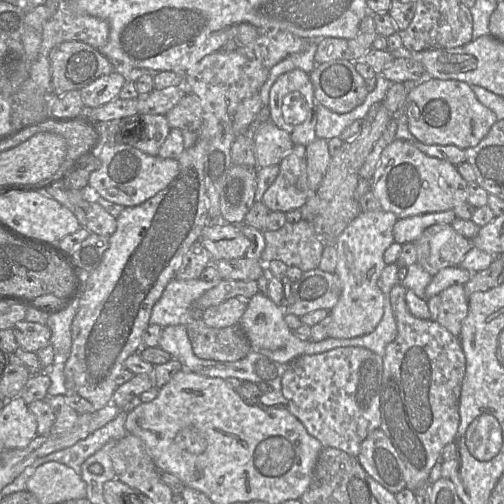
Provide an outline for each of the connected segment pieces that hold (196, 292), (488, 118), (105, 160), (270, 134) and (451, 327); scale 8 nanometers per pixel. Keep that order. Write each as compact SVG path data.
M173 278L165 287L162 296L153 306L150 324L160 327L187 325L200 317L193 303L206 291L215 287L222 279L204 281L202 279L180 280Z
M432 77L424 78L408 93L404 113L408 117L409 131L421 143L454 145L461 149L475 147L498 121L496 114L477 99L469 84L459 80L440 80Z
M100 143L97 146L100 167L89 176L88 186L104 199L125 207L140 205L165 189L178 175L176 159L151 156L128 144Z
M272 121L261 124L254 136L254 153L257 167L279 165L282 159L294 148L290 135Z
M455 284L440 294L440 309L437 322L456 337L460 337L463 321L468 315L469 299L464 285Z

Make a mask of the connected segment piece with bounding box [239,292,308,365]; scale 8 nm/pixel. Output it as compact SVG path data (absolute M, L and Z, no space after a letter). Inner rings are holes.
M257 293L247 300L247 307L239 324L244 329L251 349L269 359L287 365L305 354L307 341L298 339L285 322L285 311L278 307L268 296Z

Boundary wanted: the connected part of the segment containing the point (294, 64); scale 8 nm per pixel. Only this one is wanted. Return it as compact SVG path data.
M309 40L307 47L303 51L289 55L271 68L267 80L259 90L264 106L269 107L270 89L279 76L294 69L301 69L308 74L315 69L314 55L317 49L317 41Z

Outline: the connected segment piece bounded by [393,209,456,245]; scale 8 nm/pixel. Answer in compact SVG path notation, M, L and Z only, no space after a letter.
M453 209L398 218L393 226L394 242L401 245L415 243L426 228L435 224L451 224L455 218Z

